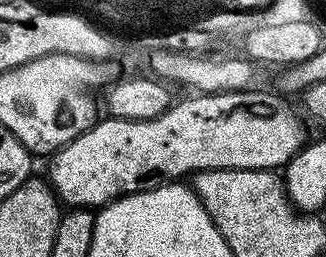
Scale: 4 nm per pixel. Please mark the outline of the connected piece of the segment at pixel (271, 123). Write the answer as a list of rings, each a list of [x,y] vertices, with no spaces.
[[[258,91],[190,94],[187,100],[171,103],[167,112],[151,120],[99,119],[88,131],[49,157],[48,183],[63,205],[98,210],[121,196],[147,192],[161,184],[172,184],[195,172],[221,168],[281,169],[308,143],[306,128],[302,125],[303,117],[298,117],[290,109],[286,101],[289,99],[283,98],[277,91]]]

